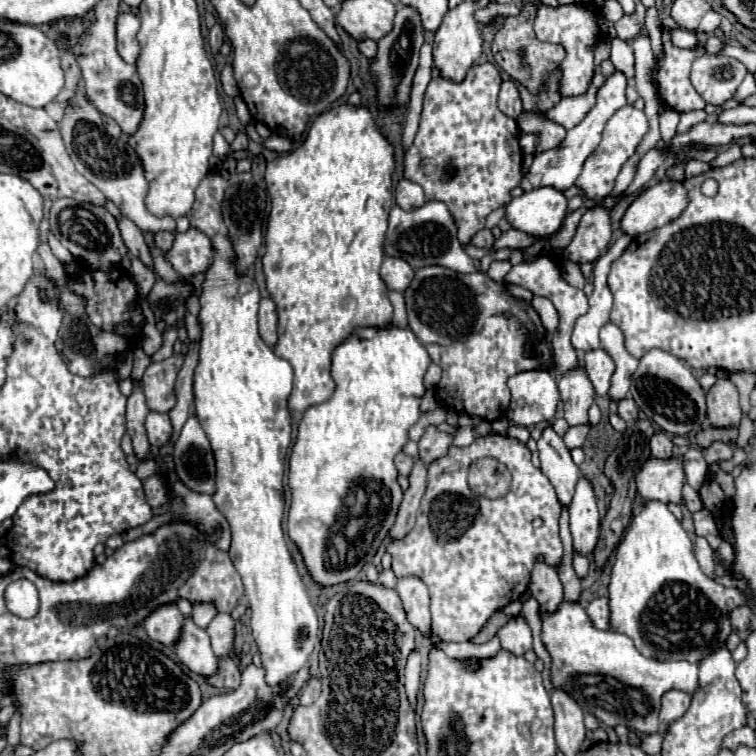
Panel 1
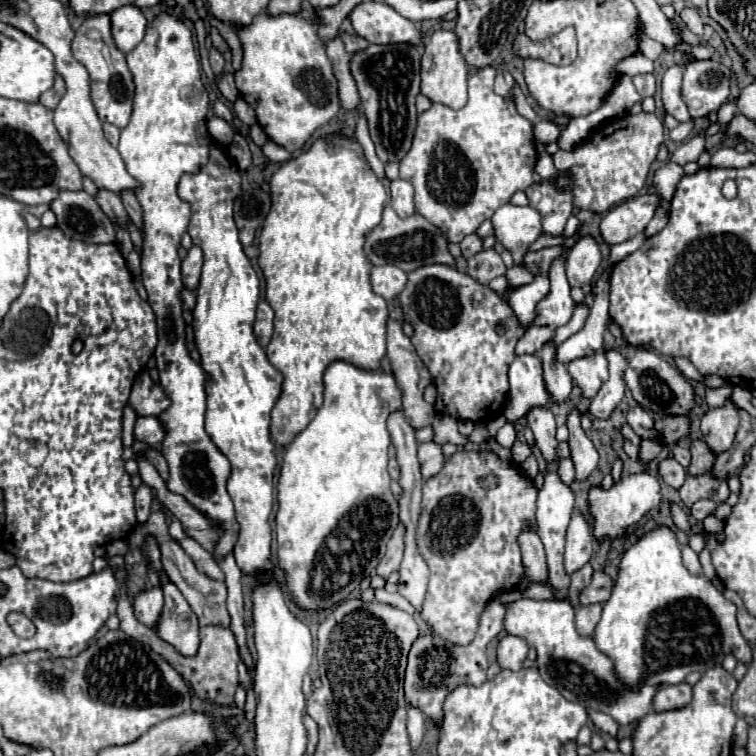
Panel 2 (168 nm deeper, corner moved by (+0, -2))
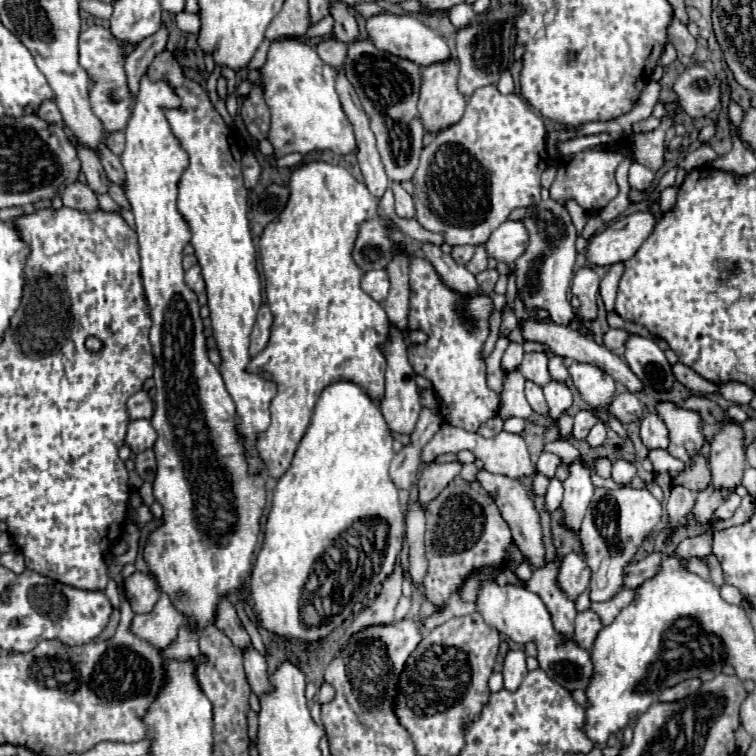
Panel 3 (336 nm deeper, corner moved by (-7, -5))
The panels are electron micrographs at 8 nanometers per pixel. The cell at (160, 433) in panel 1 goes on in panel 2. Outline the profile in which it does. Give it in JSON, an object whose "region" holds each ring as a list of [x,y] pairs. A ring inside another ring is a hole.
{"region":[[[137,417],[135,423],[135,439],[147,443],[151,447],[159,447],[165,439],[163,423],[157,417]]]}

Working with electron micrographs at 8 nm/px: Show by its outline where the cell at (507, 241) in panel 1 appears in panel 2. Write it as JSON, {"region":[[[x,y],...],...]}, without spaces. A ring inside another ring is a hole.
{"region":[[[483,249],[469,259],[469,275],[487,285],[491,279],[505,275],[505,263],[495,249]]]}

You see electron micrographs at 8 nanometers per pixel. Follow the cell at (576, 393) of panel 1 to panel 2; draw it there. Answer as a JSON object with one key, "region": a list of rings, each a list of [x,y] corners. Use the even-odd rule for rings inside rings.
{"region":[[[571,409],[569,417],[567,417],[567,427],[569,427],[571,459],[575,463],[575,473],[577,473],[575,479],[585,481],[589,477],[589,473],[597,467],[599,455],[581,427],[581,411],[579,409]]]}

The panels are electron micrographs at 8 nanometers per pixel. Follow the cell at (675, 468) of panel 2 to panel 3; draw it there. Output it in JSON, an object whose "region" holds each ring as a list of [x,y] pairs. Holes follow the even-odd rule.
{"region":[[[674,486],[670,492],[670,498],[666,502],[666,512],[668,512],[668,522],[670,530],[682,528],[688,522],[688,512],[692,510],[692,504],[696,502],[694,492],[690,492],[684,486]]]}

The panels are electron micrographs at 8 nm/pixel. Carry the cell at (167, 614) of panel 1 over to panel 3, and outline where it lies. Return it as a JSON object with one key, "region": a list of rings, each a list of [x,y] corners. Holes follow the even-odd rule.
{"region":[[[134,572],[124,580],[124,590],[128,596],[128,602],[134,610],[134,614],[140,612],[150,612],[156,600],[160,598],[160,588],[156,582],[144,574],[144,572]]]}

